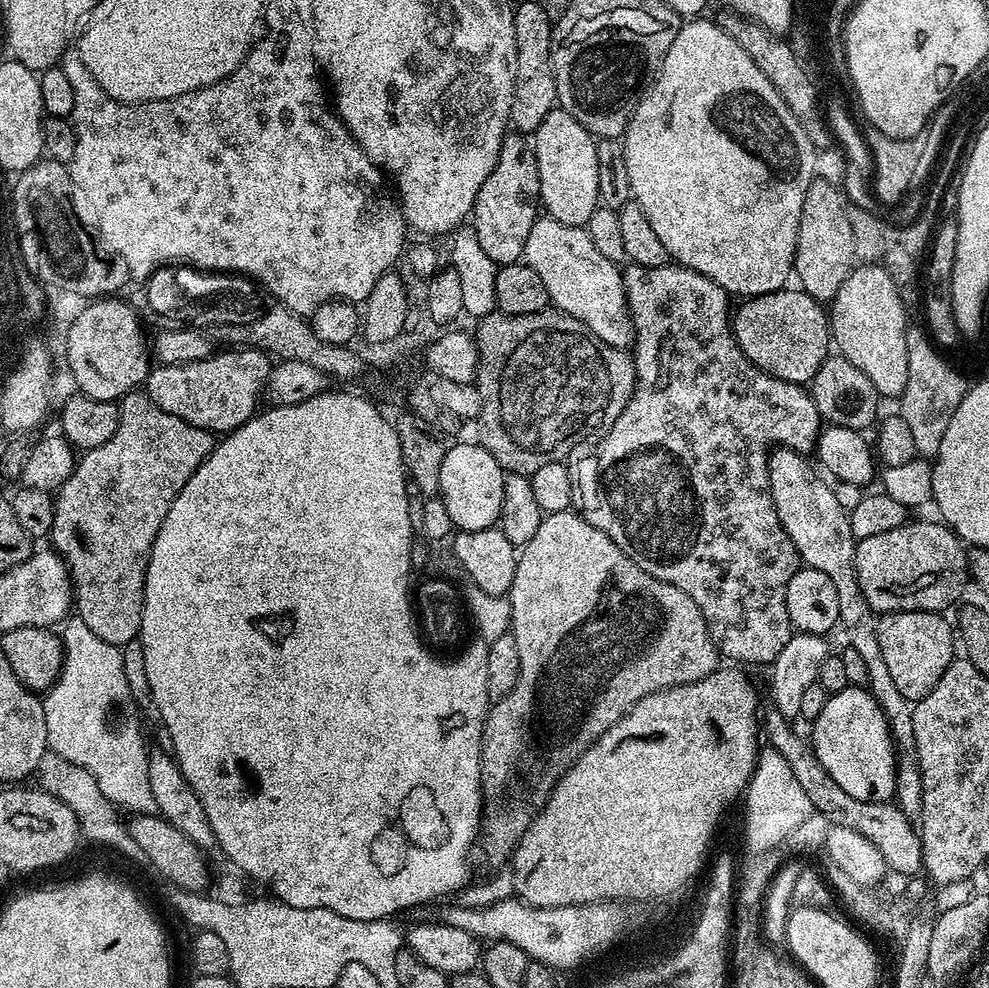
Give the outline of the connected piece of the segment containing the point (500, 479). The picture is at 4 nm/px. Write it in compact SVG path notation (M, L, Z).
M456 444L447 449L442 458L442 478L439 499L450 513L453 529L486 530L499 521L502 510L502 490L506 473L503 466L486 450L483 444Z

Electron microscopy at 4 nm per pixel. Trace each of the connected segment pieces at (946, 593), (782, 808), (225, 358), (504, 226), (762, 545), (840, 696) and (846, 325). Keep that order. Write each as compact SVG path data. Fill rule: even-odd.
M912 518L897 529L857 540L856 578L873 612L943 613L959 598L964 583L969 583L969 553L964 541L947 524L933 520Z
M773 748L761 749L757 753L756 768L754 774L748 780L748 785L744 791L744 846L752 854L753 858L746 858L740 862L736 872L736 887L735 887L735 903L733 905L733 921L740 923L740 926L762 926L763 907L765 905L765 897L770 889L776 871L780 866L780 862L768 862L763 864L760 856L769 853L780 843L782 844L788 836L797 829L798 826L806 822L806 818L814 814L814 809L810 798L806 795L806 790L799 785L798 778L791 772L790 764L786 762L786 758L781 752Z
M259 348L220 350L198 362L153 367L148 373L146 391L166 414L174 414L174 418L213 434L227 434L256 415L273 367L268 353Z
M524 134L505 135L498 162L490 170L490 178L482 182L478 198L472 207L470 227L478 234L482 251L498 266L517 263L524 255L530 226L538 218L540 204L540 179L535 147ZM537 208L537 212L536 212Z
M675 262L661 268L643 268L629 263L623 269L623 274L628 309L632 315L634 347L630 355L636 366L636 389L632 391L626 410L618 414L614 426L610 426L603 436L588 446L593 448L585 447L575 457L574 500L578 511L586 518L586 522L590 522L590 526L598 526L598 530L602 530L602 534L606 534L606 538L610 538L610 542L614 542L614 546L622 550L622 554L642 566L646 574L656 580L670 582L670 586L678 586L678 590L690 594L690 598L704 615L708 632L721 657L729 656L732 659L729 661L739 662L741 665L771 665L794 633L790 614L787 613L786 594L790 578L802 567L802 561L796 553L794 542L790 542L786 530L782 530L782 522L768 489L768 457L773 446L783 446L801 454L811 453L815 449L822 431L818 406L814 406L814 398L807 387L766 374L762 369L755 368L746 354L742 354L738 342L732 336L732 318L730 307L728 308L730 294L722 286L710 282L710 278L694 270L681 268Z
M850 686L841 692L831 693L826 706L822 706L822 714L818 714L818 718L811 721L810 728L810 743L816 752L818 762L822 762L826 774L830 774L830 778L834 778L834 782L838 782L838 786L842 786L842 790L850 794L850 798L883 804L895 797L898 753L892 743L886 718L867 687Z
M880 264L853 267L830 302L830 331L835 351L854 362L884 398L900 397L910 378L910 358L906 354L908 320L910 313L902 306L902 298L898 298L890 274Z

